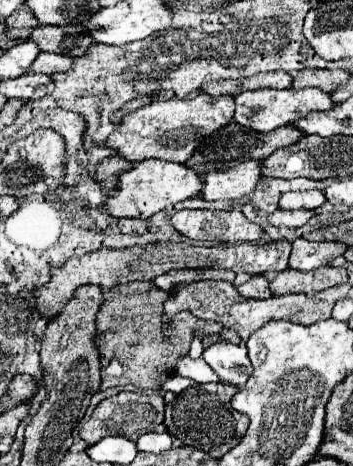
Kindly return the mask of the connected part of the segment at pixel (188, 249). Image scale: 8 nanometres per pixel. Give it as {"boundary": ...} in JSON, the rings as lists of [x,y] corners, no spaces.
{"boundary":[[[279,239],[265,245],[239,243],[239,245],[217,245],[217,247],[197,247],[191,243],[149,243],[135,245],[127,249],[99,249],[91,251],[83,257],[69,259],[65,265],[51,269],[51,281],[41,289],[35,289],[37,311],[41,317],[55,319],[67,301],[73,297],[75,289],[81,285],[103,285],[115,287],[119,283],[131,281],[153,281],[155,277],[171,271],[171,269],[231,269],[235,273],[279,273],[287,269],[289,259],[289,241]]]}

